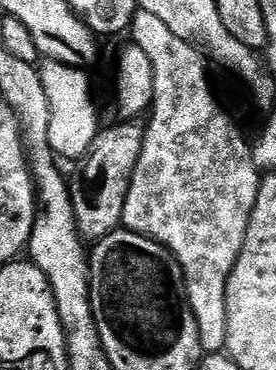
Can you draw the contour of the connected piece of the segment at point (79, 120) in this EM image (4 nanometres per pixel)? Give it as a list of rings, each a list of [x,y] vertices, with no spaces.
[[[46,62],[38,68],[40,78],[46,81],[48,106],[50,107],[50,148],[55,157],[63,161],[77,162],[86,155],[92,146],[94,136],[100,129],[98,108],[94,105],[94,96],[90,93],[90,80],[80,68],[69,68],[67,64]]]

